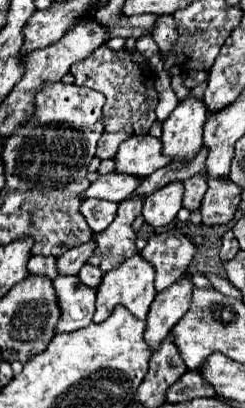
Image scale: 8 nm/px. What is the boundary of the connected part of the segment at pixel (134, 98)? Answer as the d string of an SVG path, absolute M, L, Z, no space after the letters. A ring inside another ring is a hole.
M101 45L89 59L83 59L81 63L75 63L71 67L71 73L75 75L75 83L101 91L107 97L107 103L103 107L103 135L97 145L97 157L111 159L117 155L117 147L135 135L149 133L151 123L155 121L155 107L157 107L157 91L153 87L155 75L149 69L149 63L143 55L129 53L127 49L113 51L107 45Z

